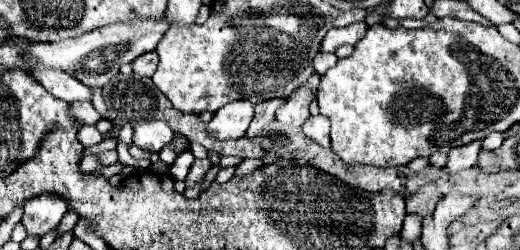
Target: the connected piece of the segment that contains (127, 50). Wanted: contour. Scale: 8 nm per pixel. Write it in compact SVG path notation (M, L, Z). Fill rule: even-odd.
M166 18L162 20L132 20L126 24L108 24L102 28L96 28L84 36L60 40L54 44L32 44L30 54L44 62L50 68L62 68L70 72L74 78L84 82L86 86L104 86L106 80L110 80L110 74L116 74L122 64L134 62L138 56L156 50L158 42L170 28L170 22Z

